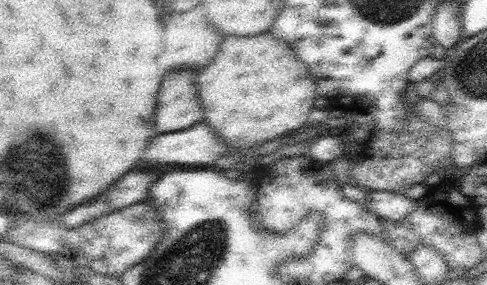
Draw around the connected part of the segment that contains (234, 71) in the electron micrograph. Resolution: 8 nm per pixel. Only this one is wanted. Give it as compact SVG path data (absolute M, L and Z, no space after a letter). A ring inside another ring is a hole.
M270 31L256 36L232 36L228 35L222 41L214 58L197 74L198 90L204 111L203 120L206 121L232 148L237 154L250 154L258 145L275 138L288 135L293 130L299 130L310 124L310 112L314 108L314 101L319 97L316 75L309 69L309 66L298 58L296 51L285 41L275 37Z

